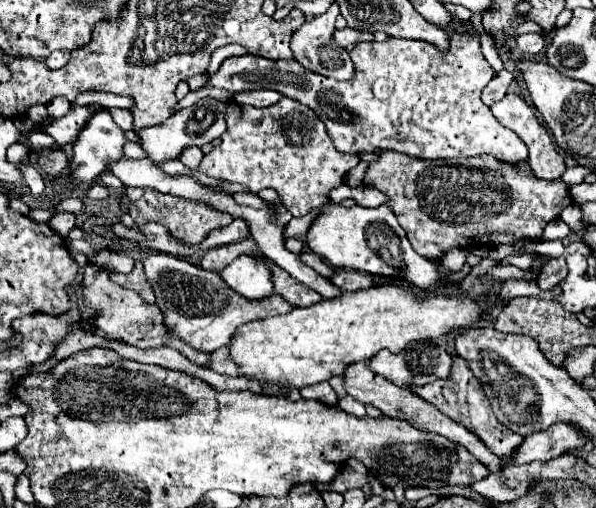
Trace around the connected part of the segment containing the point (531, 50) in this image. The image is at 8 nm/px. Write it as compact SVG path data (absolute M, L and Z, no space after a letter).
M529 32L529 34L517 36L517 44L519 44L519 50L521 50L525 56L537 56L537 54L543 50L545 40L543 40L543 36Z

